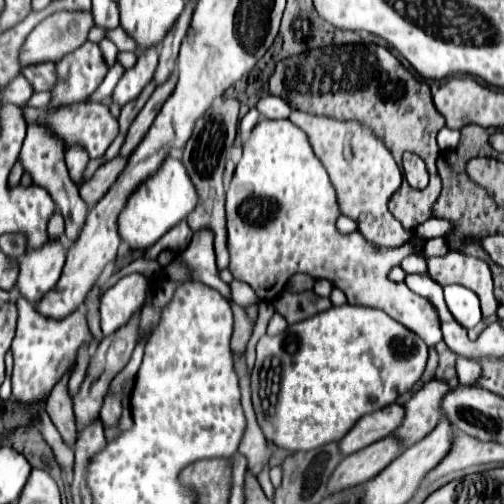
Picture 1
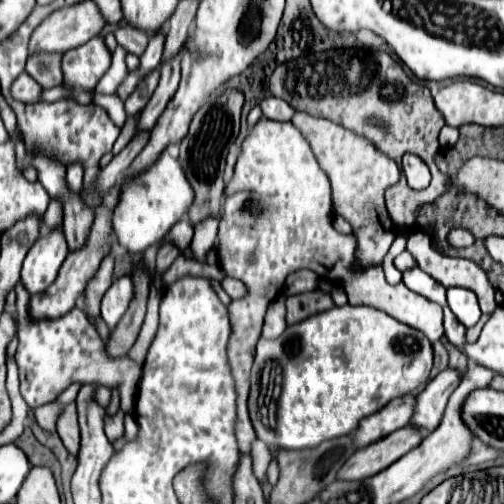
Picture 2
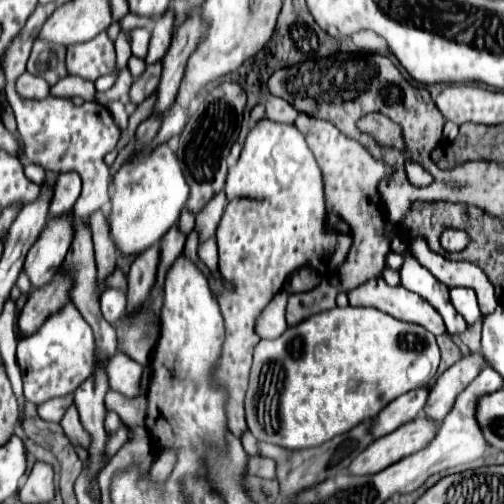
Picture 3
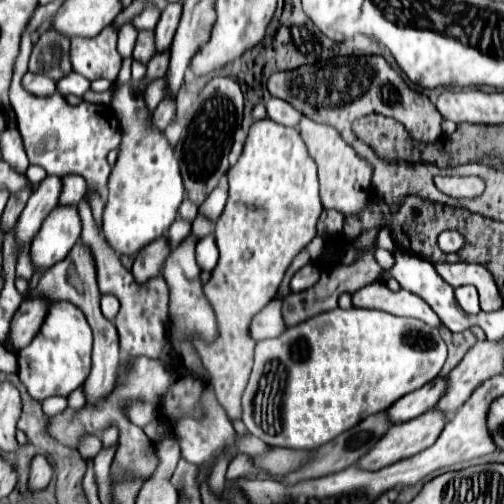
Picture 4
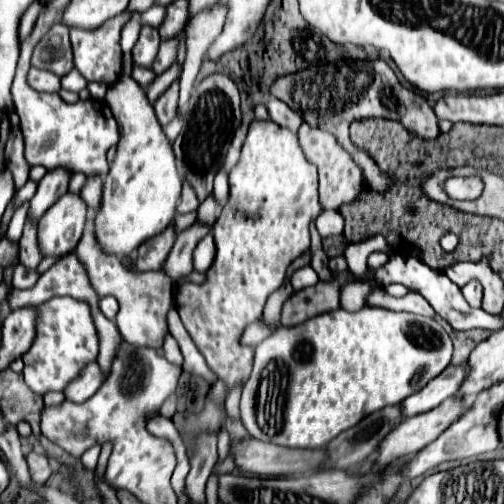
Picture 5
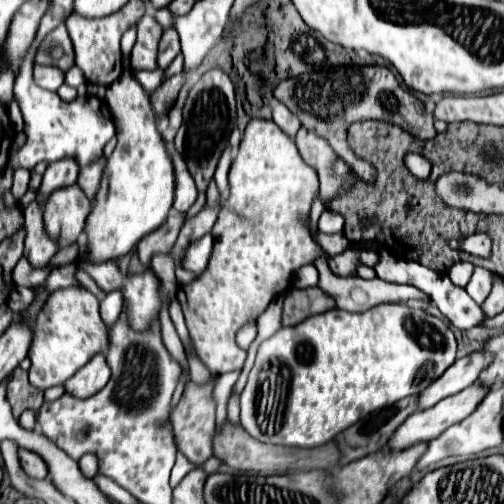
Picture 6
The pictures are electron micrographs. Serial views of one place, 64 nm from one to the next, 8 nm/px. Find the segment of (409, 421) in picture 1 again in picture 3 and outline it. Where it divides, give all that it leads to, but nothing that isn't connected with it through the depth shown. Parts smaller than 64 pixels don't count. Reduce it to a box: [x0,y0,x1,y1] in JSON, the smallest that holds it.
[424,352,484,422]

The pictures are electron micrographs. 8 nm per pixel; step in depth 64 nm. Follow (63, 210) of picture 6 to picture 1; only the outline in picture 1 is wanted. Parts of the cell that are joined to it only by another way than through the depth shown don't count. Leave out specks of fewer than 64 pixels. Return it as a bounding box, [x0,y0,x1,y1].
[18,240,64,300]

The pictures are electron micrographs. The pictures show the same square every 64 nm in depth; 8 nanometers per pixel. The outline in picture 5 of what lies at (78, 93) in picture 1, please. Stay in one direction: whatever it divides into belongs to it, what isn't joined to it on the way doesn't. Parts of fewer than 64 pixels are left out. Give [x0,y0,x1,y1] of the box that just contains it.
[70,10,132,82]

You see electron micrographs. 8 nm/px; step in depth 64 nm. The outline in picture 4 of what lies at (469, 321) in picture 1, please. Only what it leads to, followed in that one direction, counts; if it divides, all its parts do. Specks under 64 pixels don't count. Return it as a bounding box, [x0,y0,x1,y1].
[456,286,478,314]

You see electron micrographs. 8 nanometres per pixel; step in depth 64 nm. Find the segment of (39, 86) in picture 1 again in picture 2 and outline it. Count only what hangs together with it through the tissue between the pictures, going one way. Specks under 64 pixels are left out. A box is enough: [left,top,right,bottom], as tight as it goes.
[26,52,62,88]

